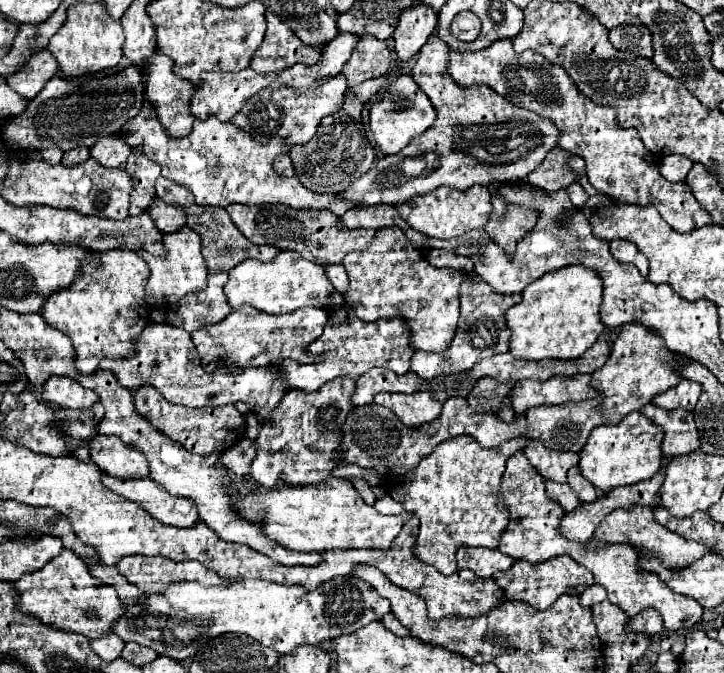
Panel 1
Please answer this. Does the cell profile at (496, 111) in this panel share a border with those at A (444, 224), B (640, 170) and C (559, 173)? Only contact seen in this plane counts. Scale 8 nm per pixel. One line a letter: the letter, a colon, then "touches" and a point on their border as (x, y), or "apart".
A: touches (444, 185)
B: touches (502, 96)
C: touches (541, 161)

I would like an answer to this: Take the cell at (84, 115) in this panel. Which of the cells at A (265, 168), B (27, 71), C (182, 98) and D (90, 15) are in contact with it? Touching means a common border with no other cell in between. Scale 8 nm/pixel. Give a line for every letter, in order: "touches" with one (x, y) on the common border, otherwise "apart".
A: touches (132, 117)
B: touches (42, 87)
C: touches (144, 86)
D: touches (82, 75)

